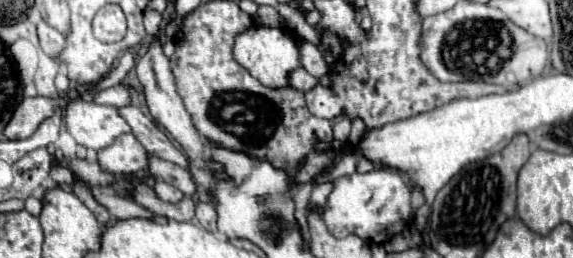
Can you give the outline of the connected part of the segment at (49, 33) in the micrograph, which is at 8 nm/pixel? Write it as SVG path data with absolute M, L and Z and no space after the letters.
M39 22L37 24L37 34L39 34L39 42L41 42L41 48L47 56L53 56L57 58L63 48L65 48L65 36L59 34L55 28L47 26L45 22Z

